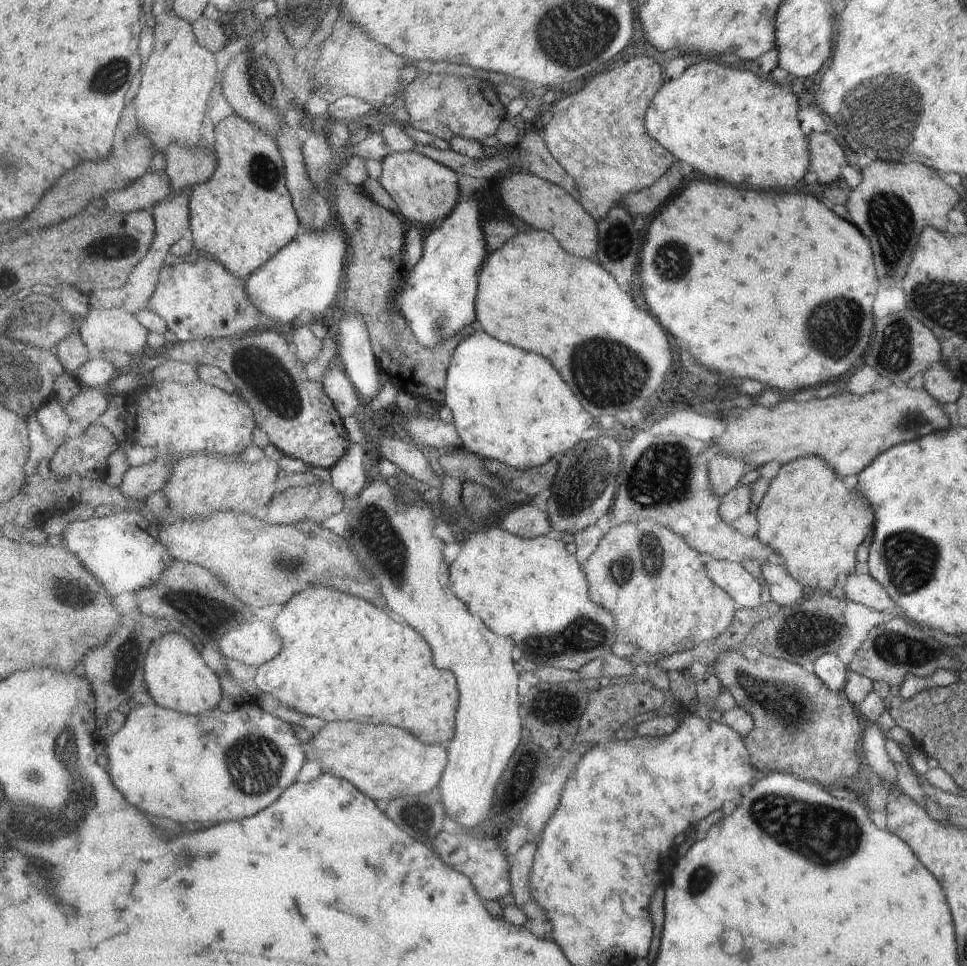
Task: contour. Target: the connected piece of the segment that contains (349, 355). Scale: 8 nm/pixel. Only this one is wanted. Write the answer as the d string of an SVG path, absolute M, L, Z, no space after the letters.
M344 314L338 331L338 360L346 369L356 393L371 400L377 398L383 384L363 316Z

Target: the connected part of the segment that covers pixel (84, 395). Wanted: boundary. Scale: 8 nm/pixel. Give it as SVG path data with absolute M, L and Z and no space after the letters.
M85 387L80 396L75 396L66 406L73 424L87 431L98 424L101 416L106 414L110 405L110 395L106 388Z

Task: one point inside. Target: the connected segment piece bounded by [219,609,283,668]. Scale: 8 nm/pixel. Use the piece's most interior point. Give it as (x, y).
(256, 642)

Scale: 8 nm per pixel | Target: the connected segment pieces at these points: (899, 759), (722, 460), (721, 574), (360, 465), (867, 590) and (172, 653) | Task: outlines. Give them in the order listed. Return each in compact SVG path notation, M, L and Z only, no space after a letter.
M885 738L884 750L889 757L889 762L893 766L896 774L896 792L915 800L915 804L925 807L923 792L919 786L919 777L910 767L909 759L903 754L903 751L897 747L895 742Z
M717 452L707 464L710 484L714 488L715 496L721 497L731 488L735 488L740 483L741 476L748 470L745 460L723 454L723 452Z
M705 559L705 564L707 577L733 597L738 608L753 609L762 604L760 585L740 564L721 559Z
M351 441L347 455L330 469L330 481L337 488L337 492L341 492L343 496L353 494L357 499L370 485L367 482L367 472L365 472L368 465L365 444Z
M856 572L847 575L846 582L842 584L842 592L846 600L865 606L870 610L891 610L893 602L885 596L883 588L877 584L869 574Z
M171 632L169 636L159 636L151 647L145 660L146 689L156 704L182 714L201 714L217 709L221 702L221 684L219 675L215 674L195 646L179 632Z

